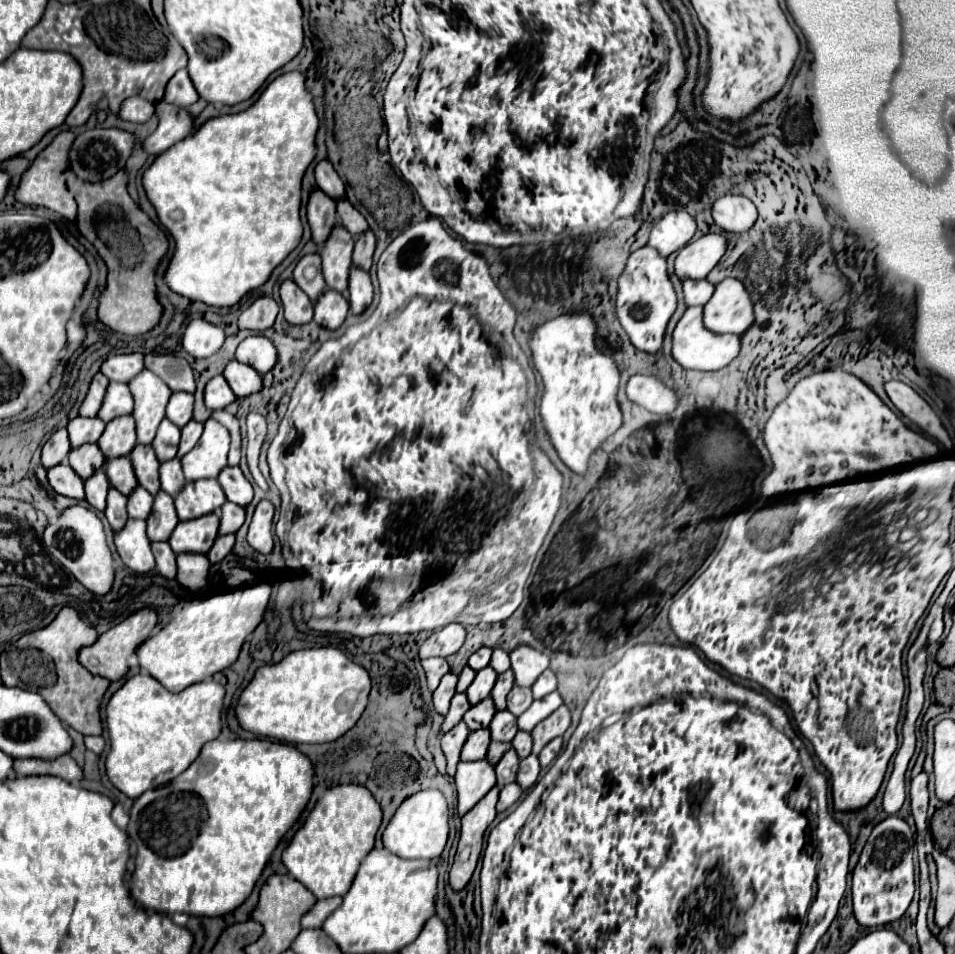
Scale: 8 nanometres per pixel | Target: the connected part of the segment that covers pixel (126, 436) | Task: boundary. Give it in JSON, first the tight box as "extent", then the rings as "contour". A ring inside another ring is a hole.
{"extent":[98,414,136,458],"contour":[[[130,414],[114,418],[106,424],[98,446],[104,452],[106,458],[118,458],[132,452],[136,446],[136,430],[134,430],[134,418]]]}

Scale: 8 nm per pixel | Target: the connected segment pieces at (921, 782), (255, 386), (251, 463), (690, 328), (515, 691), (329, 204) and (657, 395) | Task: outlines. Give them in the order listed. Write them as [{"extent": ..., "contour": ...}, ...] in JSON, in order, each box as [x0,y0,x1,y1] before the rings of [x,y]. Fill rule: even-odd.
[{"extent":[910,772,928,826],"contour":[[[920,772],[912,784],[910,784],[910,800],[912,800],[912,816],[916,820],[916,826],[928,826],[926,824],[926,808],[928,808],[928,776],[926,772]]]},{"extent":[224,360,262,396],"contour":[[[232,360],[228,366],[226,366],[226,370],[224,370],[224,378],[226,378],[226,382],[230,384],[230,388],[232,388],[232,392],[236,394],[236,396],[250,396],[252,392],[258,392],[260,388],[262,388],[262,378],[260,378],[260,374],[254,370],[254,368],[250,368],[250,366],[246,366],[246,364],[240,364],[240,362],[236,362],[236,360]]]},{"extent":[246,412,268,492],"contour":[[[250,412],[246,416],[246,430],[248,430],[248,446],[246,446],[246,460],[248,460],[248,468],[252,472],[252,478],[256,480],[256,484],[268,492],[268,482],[264,480],[264,476],[258,470],[258,454],[262,448],[262,442],[266,438],[266,420],[264,416]]]},{"extent":[672,308,740,370],"contour":[[[688,308],[680,322],[674,328],[672,334],[672,358],[682,366],[690,370],[720,370],[726,364],[730,364],[740,350],[740,336],[734,334],[714,334],[706,330],[702,324],[702,308]]]},{"extent":[508,686,534,716],"contour":[[[514,686],[514,688],[510,690],[510,694],[508,694],[508,710],[510,710],[514,716],[520,716],[532,702],[534,702],[534,698],[532,698],[530,688]]]},{"extent":[308,186,338,244],"contour":[[[314,186],[312,194],[310,194],[308,222],[310,222],[310,228],[312,228],[312,238],[318,244],[322,244],[328,238],[328,234],[332,232],[332,228],[338,222],[336,200],[328,198],[328,194],[324,194],[318,186]]]},{"extent":[626,376,678,414],"contour":[[[632,376],[626,382],[626,396],[634,404],[656,414],[668,414],[678,404],[678,396],[654,376]]]}]

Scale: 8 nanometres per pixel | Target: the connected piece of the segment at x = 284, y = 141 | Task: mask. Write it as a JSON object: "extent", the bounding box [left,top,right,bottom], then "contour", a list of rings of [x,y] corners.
{"extent":[142,72,318,308],"contour":[[[286,72],[286,74],[276,76],[262,90],[260,98],[250,108],[246,108],[244,112],[238,112],[238,114],[208,118],[196,132],[192,132],[192,134],[188,134],[188,138],[176,142],[176,146],[170,146],[166,152],[162,152],[150,164],[150,168],[144,172],[142,184],[144,184],[148,200],[152,202],[154,210],[158,214],[158,220],[168,228],[168,232],[172,234],[174,244],[176,244],[172,260],[170,260],[170,264],[168,264],[168,268],[164,272],[164,282],[166,282],[166,286],[172,292],[176,292],[176,294],[180,294],[184,298],[198,300],[198,302],[204,302],[204,304],[220,308],[220,306],[236,304],[248,290],[254,290],[254,288],[262,286],[268,280],[272,270],[298,246],[298,242],[302,238],[302,224],[296,224],[296,218],[300,220],[300,182],[302,182],[304,170],[308,168],[308,164],[314,158],[314,150],[316,150],[314,148],[314,136],[316,136],[316,130],[318,130],[318,118],[316,118],[316,112],[314,112],[312,96],[310,96],[310,92],[304,86],[304,76],[300,72]]]}

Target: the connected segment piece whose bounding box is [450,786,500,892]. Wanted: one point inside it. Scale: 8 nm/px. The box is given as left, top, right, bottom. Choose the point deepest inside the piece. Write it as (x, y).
(474, 824)

